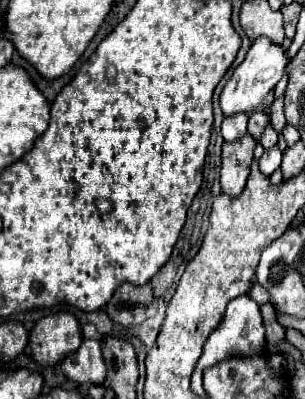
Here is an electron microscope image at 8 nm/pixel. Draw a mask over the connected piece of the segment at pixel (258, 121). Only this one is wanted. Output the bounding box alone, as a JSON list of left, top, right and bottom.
[249,111,269,139]

